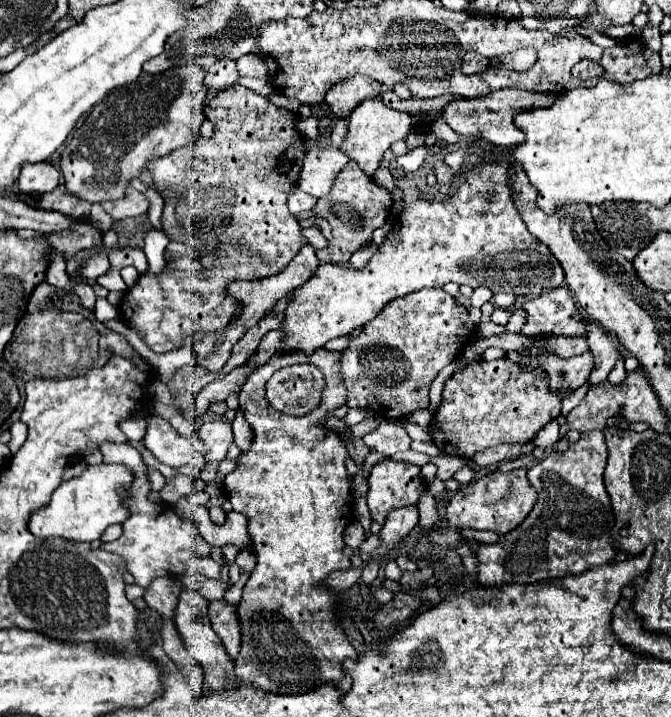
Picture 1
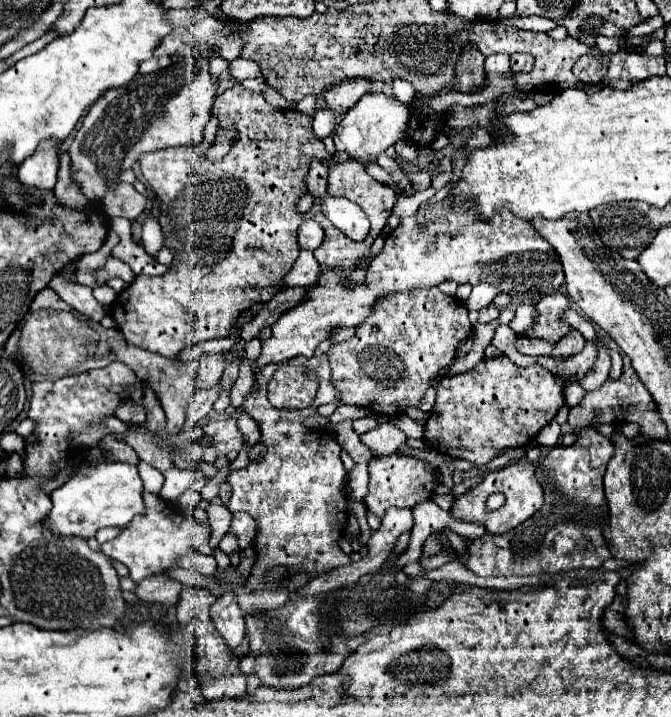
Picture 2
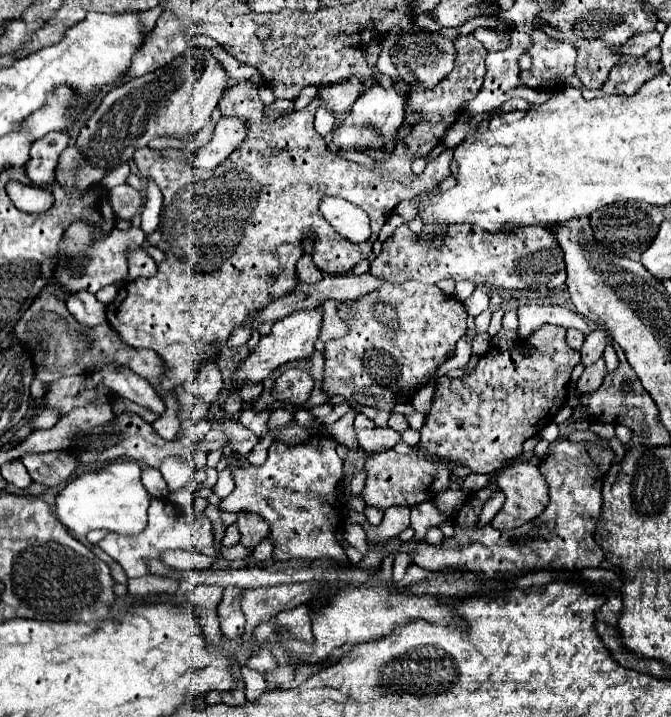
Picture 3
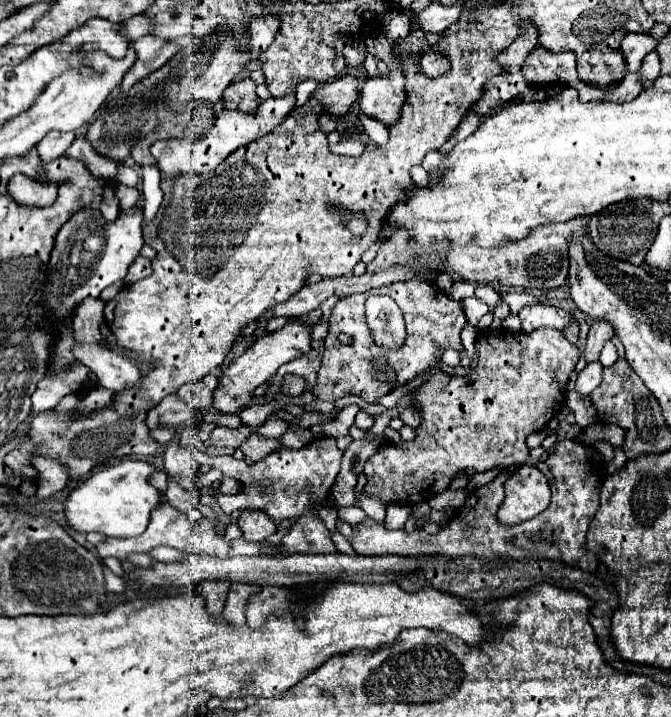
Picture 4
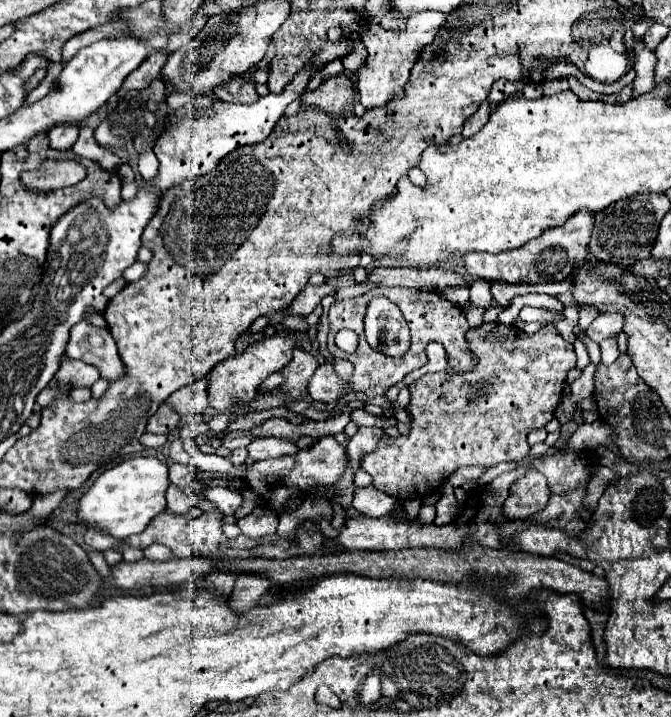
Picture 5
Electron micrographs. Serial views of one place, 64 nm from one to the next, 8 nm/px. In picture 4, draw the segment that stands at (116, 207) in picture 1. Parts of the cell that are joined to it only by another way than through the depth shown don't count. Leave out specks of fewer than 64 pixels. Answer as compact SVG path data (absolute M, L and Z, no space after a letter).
M116 184L116 198L118 198L120 210L132 210L140 202L140 192L136 188L130 188L130 186L124 186L124 184Z

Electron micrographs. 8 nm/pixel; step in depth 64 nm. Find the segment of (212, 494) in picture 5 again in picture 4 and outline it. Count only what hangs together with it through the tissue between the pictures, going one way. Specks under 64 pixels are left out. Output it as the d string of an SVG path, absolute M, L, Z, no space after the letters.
M318 438L300 450L280 448L264 460L248 466L246 474L238 478L242 482L238 494L216 494L216 504L226 514L232 514L234 510L262 510L272 522L276 522L276 526L284 520L294 520L280 542L284 554L336 554L338 550L332 542L330 530L312 508L320 506L330 496L330 488L340 472L340 458L342 452L336 448L334 438Z

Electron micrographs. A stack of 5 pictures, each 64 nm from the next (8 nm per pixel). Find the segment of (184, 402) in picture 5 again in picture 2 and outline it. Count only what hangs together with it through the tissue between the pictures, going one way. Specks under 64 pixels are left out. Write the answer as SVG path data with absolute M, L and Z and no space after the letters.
M220 352L220 354L202 354L200 356L200 372L198 372L196 386L198 388L210 388L210 386L218 384L224 366L226 366L224 352Z

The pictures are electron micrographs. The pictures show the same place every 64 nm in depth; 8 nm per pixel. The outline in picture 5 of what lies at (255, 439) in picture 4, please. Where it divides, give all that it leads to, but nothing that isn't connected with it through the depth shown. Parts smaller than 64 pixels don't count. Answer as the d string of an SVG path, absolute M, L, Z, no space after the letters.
M254 438L246 450L250 460L256 462L266 458L278 458L284 454L294 454L298 446L290 440L280 440L280 438Z

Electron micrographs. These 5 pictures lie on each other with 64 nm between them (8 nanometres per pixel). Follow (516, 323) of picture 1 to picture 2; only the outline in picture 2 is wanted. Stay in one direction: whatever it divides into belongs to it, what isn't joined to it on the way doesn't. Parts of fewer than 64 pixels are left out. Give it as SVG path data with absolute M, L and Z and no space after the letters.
M522 304L516 308L516 316L514 320L510 322L510 328L516 332L516 334L526 334L526 330L532 326L534 322L534 306L530 304Z

